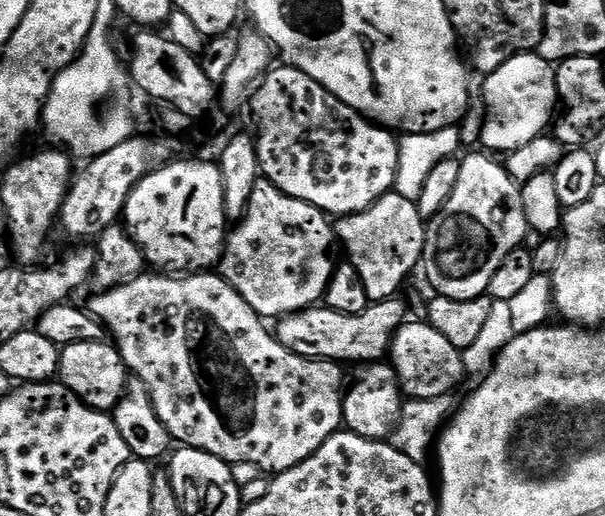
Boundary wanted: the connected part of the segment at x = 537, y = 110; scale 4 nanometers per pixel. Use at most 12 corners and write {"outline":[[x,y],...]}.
{"outline":[[519,54],[484,81],[483,149],[541,137],[558,110],[553,63]]}

